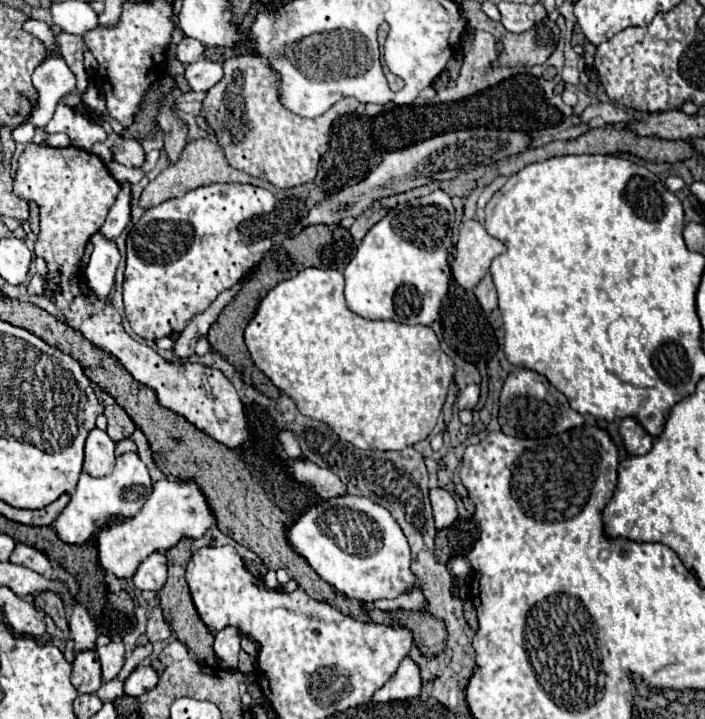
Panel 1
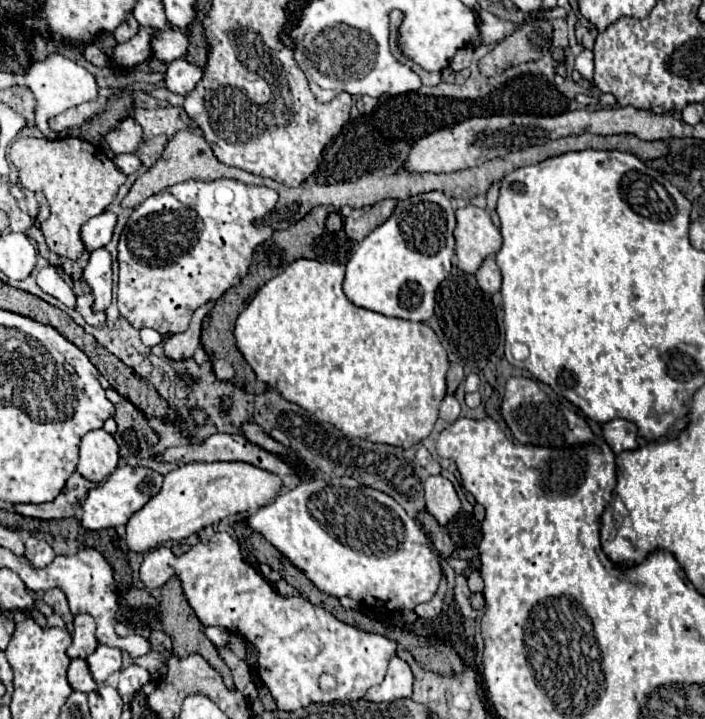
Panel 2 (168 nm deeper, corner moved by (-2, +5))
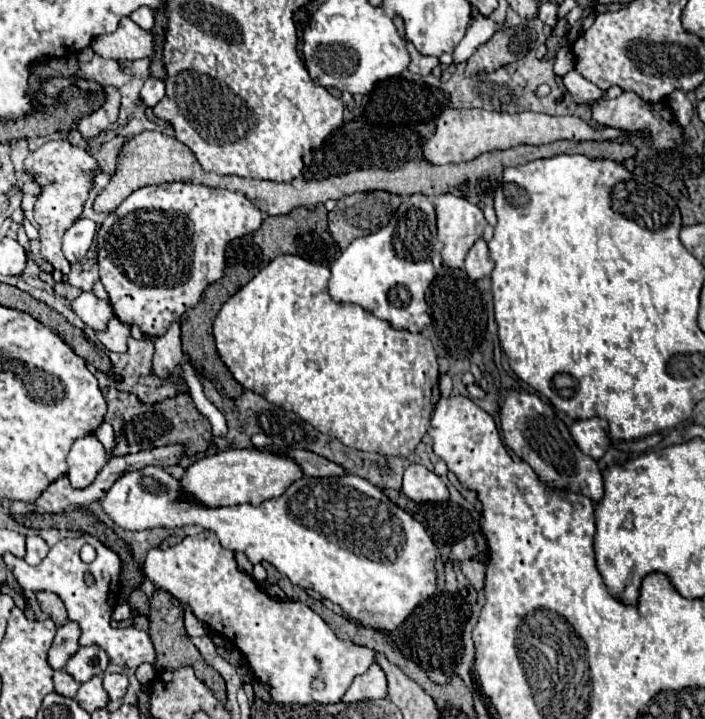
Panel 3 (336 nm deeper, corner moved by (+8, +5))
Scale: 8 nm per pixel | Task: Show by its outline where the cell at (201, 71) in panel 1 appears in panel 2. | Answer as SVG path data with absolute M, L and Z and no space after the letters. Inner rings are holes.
M176 59L168 63L168 69L164 73L164 83L170 93L186 95L188 91L194 89L194 85L202 79L202 75L204 75L202 67L196 67L184 59Z

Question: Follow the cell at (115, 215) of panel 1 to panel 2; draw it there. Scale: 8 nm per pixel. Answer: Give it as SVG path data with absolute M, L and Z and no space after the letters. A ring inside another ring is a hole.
M102 213L96 215L92 219L88 219L82 225L82 245L86 251L94 251L98 247L104 247L114 233L114 225L116 225L116 215L114 213Z

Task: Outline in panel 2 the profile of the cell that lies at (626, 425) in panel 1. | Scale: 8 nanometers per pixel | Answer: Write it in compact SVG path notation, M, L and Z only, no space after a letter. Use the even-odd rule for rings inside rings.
M612 419L612 421L604 423L602 425L602 439L610 445L614 455L638 447L636 445L636 439L638 439L636 427L626 419Z

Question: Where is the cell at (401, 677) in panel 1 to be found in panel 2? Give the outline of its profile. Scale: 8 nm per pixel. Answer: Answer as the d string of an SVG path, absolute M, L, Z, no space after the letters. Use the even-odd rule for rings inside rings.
M392 657L388 665L388 673L380 685L374 685L366 691L364 699L372 703L388 703L398 701L412 695L412 671L406 661L400 657Z

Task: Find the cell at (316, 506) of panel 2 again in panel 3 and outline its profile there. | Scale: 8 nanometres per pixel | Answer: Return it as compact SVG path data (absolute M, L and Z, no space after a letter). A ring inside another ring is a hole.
M144 467L124 473L102 497L102 511L122 529L142 531L152 527L184 527L200 525L214 531L220 543L232 551L242 551L252 563L268 561L294 585L318 591L324 599L340 605L350 619L368 629L394 631L424 599L436 591L436 545L428 537L422 523L410 517L404 509L394 505L376 485L356 475L312 479L302 477L294 481L278 499L262 505L236 505L208 509L198 503L184 501L178 479L170 477L162 467Z

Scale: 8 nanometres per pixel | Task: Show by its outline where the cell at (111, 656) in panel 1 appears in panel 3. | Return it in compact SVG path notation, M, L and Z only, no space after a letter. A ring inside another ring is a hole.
M80 647L66 663L66 673L70 673L78 683L86 683L96 675L102 675L108 667L108 655L102 647Z

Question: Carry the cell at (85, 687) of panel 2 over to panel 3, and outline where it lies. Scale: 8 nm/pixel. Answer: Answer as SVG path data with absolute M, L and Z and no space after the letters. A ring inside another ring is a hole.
M64 669L54 671L54 691L64 695L64 697L76 697L80 689L80 683L74 681L72 675L68 675Z

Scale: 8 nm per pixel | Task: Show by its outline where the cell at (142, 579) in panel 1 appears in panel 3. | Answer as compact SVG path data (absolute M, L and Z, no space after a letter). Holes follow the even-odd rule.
M212 531L184 537L182 543L168 549L150 549L144 575L156 587L172 593L182 605L188 605L206 627L236 643L246 655L252 673L270 687L276 703L338 703L354 677L364 675L376 659L372 649L338 639L306 603L278 601L260 591L256 581L238 569L234 551L222 547ZM316 675L324 677L324 691L312 689L310 683Z

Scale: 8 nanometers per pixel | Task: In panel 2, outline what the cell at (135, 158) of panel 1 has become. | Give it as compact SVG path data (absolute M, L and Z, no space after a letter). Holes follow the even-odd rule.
M128 115L126 119L118 121L114 129L110 129L104 135L104 141L108 143L108 147L120 155L120 153L134 153L138 149L138 145L142 143L142 129L136 127L134 119Z

